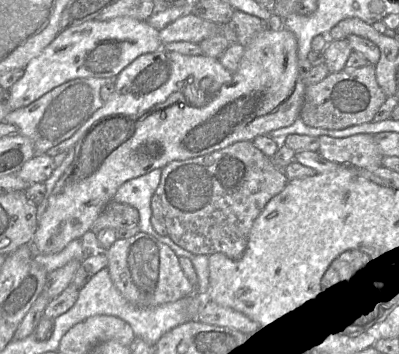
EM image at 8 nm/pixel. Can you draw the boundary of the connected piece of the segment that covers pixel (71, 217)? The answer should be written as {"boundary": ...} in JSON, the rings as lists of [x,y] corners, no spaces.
{"boundary":[[[284,27],[279,30],[267,28],[254,37],[246,46],[238,69],[232,75],[232,80],[224,84],[214,97],[202,107],[194,107],[182,92],[176,91],[163,102],[156,104],[150,110],[141,115],[110,114],[96,119],[82,137],[67,151],[65,158],[65,171],[57,181],[53,191],[48,196],[48,205],[43,215],[38,219],[37,229],[30,245],[39,254],[56,254],[61,252],[72,240],[80,239],[85,232],[91,229],[105,206],[112,200],[117,189],[126,181],[137,178],[151,172],[154,169],[162,169],[168,163],[175,160],[186,160],[204,156],[223,149],[240,141],[253,141],[257,136],[268,135],[270,132],[292,125],[299,117],[304,103],[306,85],[302,80],[298,69],[298,44],[296,36]]]}

